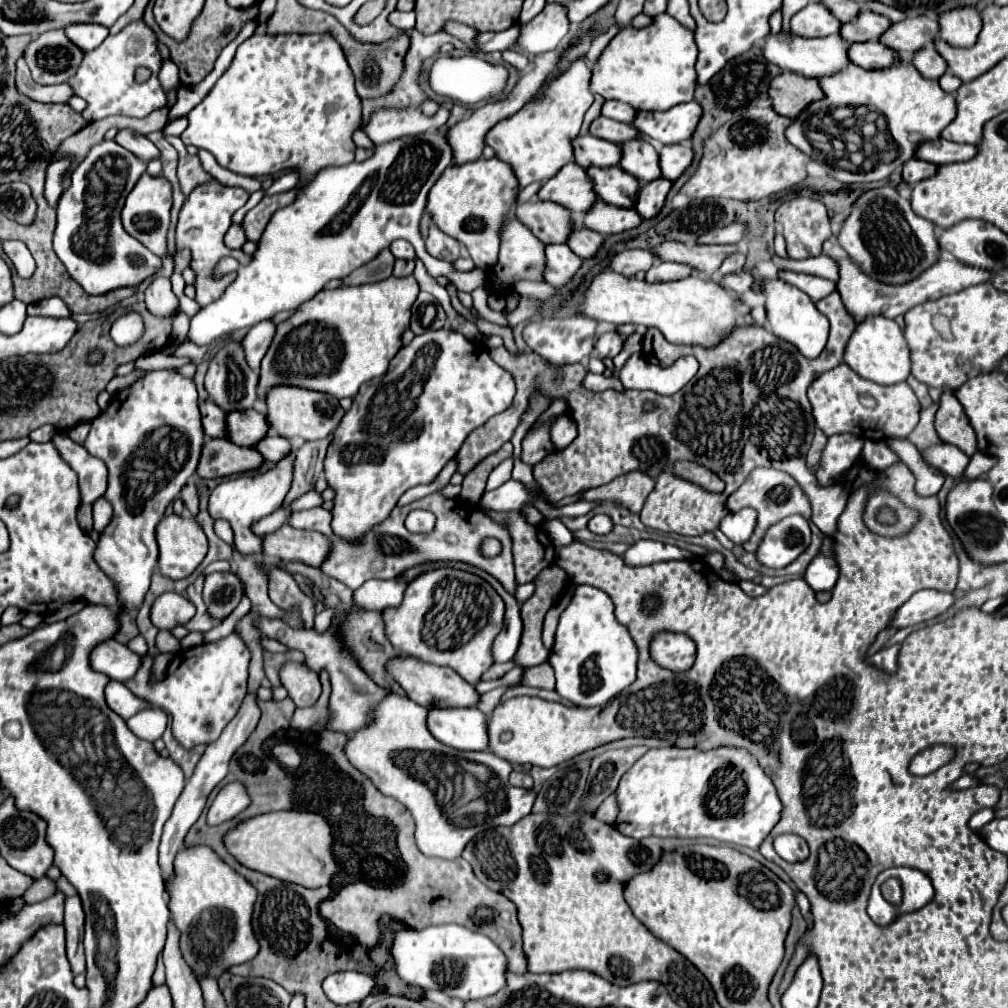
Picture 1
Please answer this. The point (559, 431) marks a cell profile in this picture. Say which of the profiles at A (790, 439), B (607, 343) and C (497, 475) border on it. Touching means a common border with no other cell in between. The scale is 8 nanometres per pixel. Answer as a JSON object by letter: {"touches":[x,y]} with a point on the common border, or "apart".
{"A":{"touches":[576,435]},"B":"apart","C":"apart"}

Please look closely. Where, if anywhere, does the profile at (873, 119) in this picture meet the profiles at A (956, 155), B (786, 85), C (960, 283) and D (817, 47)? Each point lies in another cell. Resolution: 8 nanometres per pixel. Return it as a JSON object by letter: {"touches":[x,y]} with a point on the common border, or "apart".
{"A":{"touches":[923,142]},"B":{"touches":[812,102]},"C":"apart","D":{"touches":[835,72]}}

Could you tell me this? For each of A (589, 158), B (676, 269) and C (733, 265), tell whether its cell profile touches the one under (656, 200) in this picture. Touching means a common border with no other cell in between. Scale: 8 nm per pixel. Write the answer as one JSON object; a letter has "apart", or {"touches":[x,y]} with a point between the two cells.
{"A":"apart","B":"apart","C":"apart"}

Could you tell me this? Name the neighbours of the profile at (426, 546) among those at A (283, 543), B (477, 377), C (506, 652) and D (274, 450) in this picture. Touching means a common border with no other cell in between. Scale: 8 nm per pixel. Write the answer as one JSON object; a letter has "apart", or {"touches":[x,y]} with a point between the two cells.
{"A":{"touches":[329,552]},"B":{"touches":[367,534]},"C":{"touches":[496,580]},"D":"apart"}

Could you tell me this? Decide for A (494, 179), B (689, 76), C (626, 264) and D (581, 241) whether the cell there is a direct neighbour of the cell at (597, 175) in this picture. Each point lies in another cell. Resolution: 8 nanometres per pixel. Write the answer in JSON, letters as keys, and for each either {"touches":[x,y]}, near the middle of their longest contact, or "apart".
{"A":"apart","B":"apart","C":"apart","D":"apart"}

